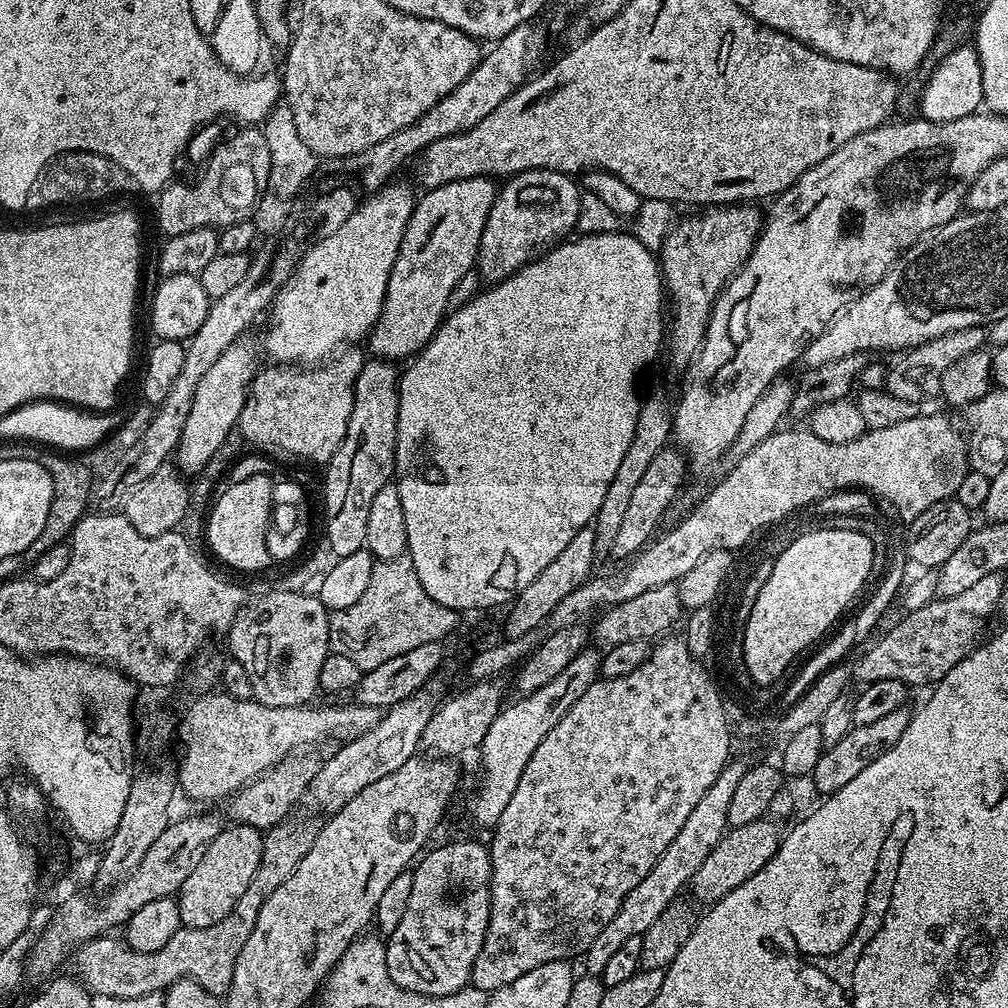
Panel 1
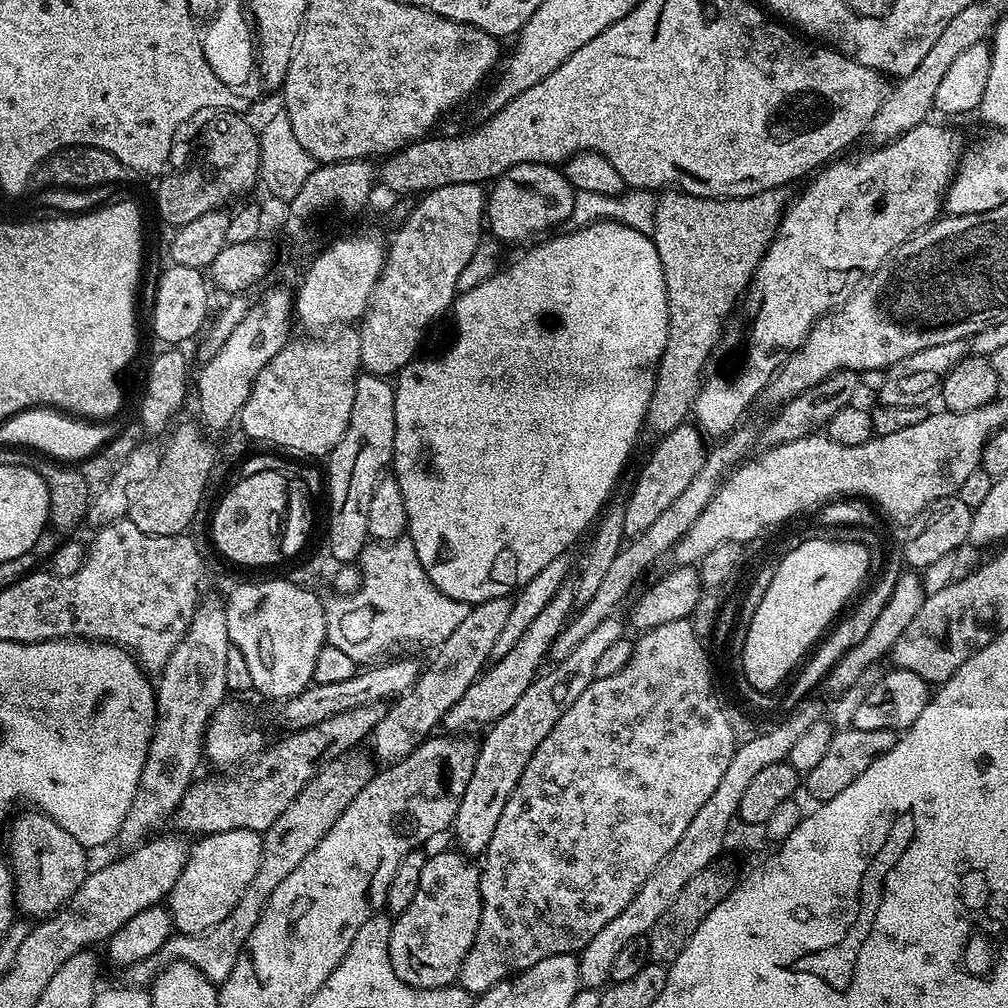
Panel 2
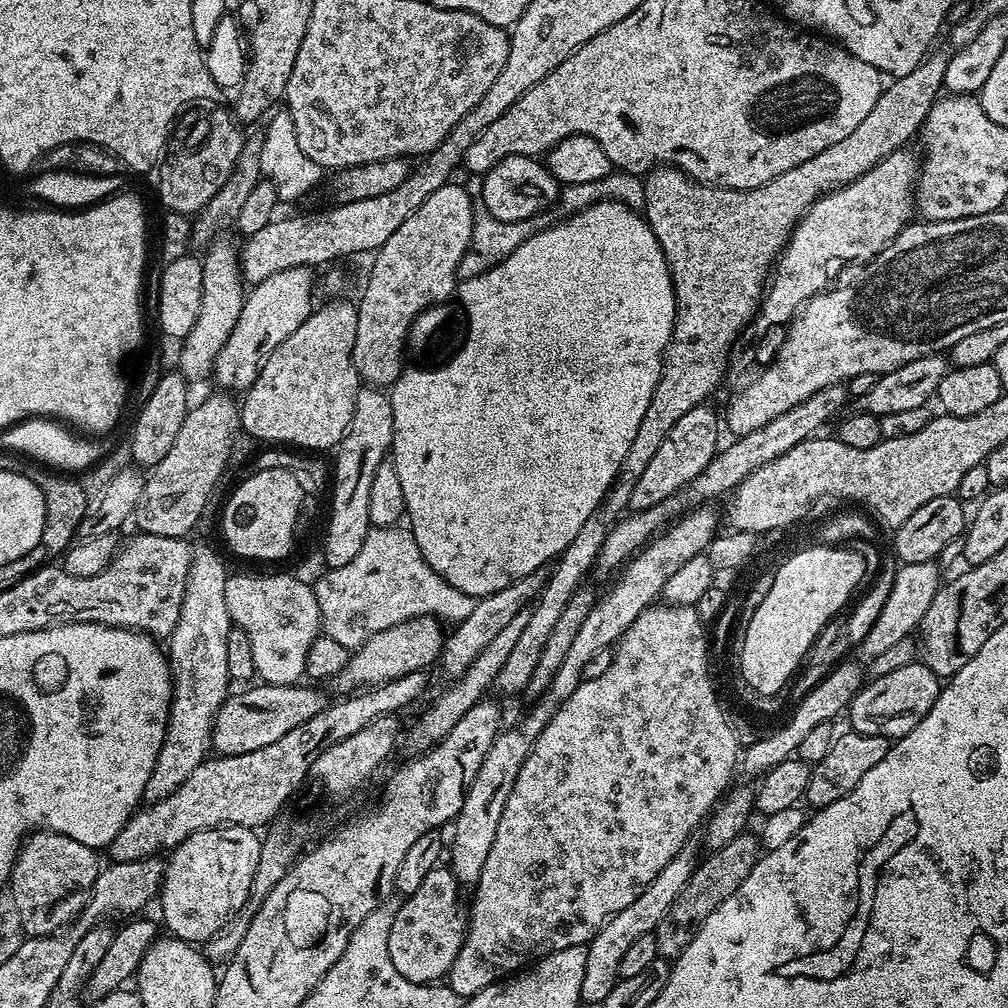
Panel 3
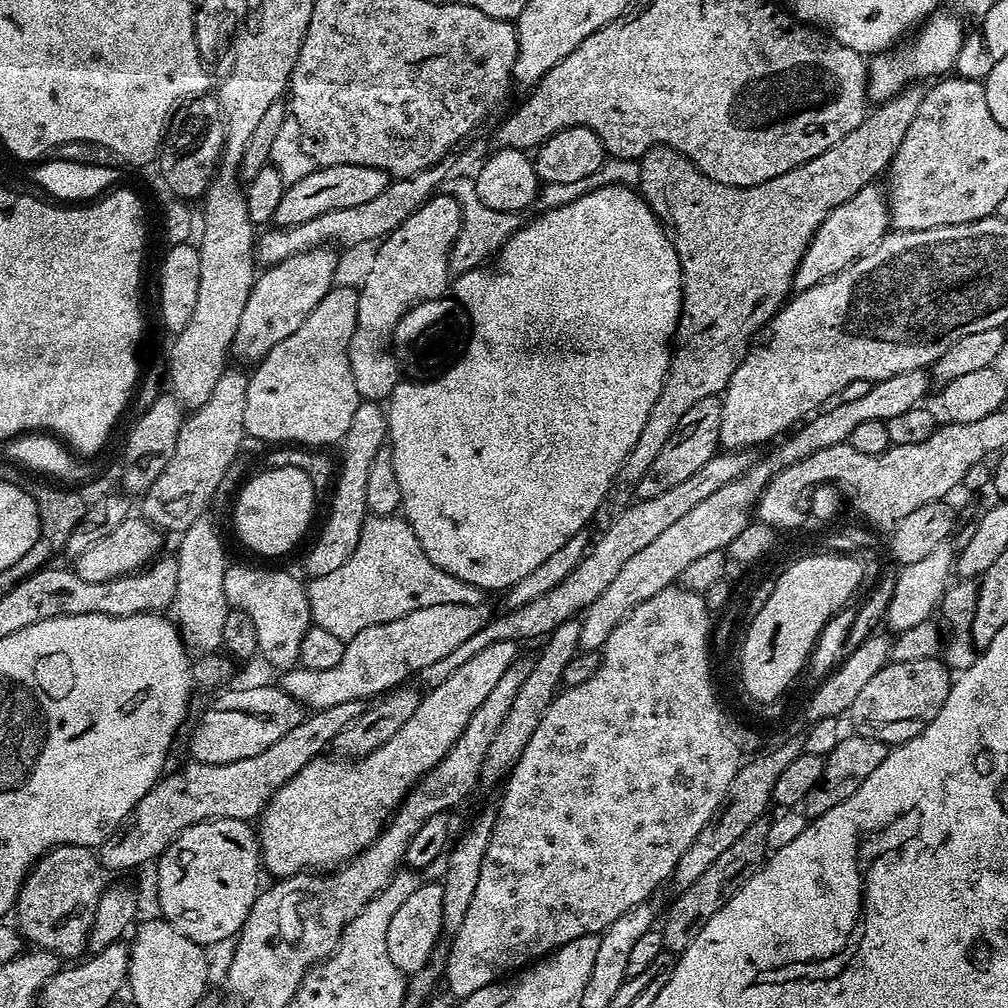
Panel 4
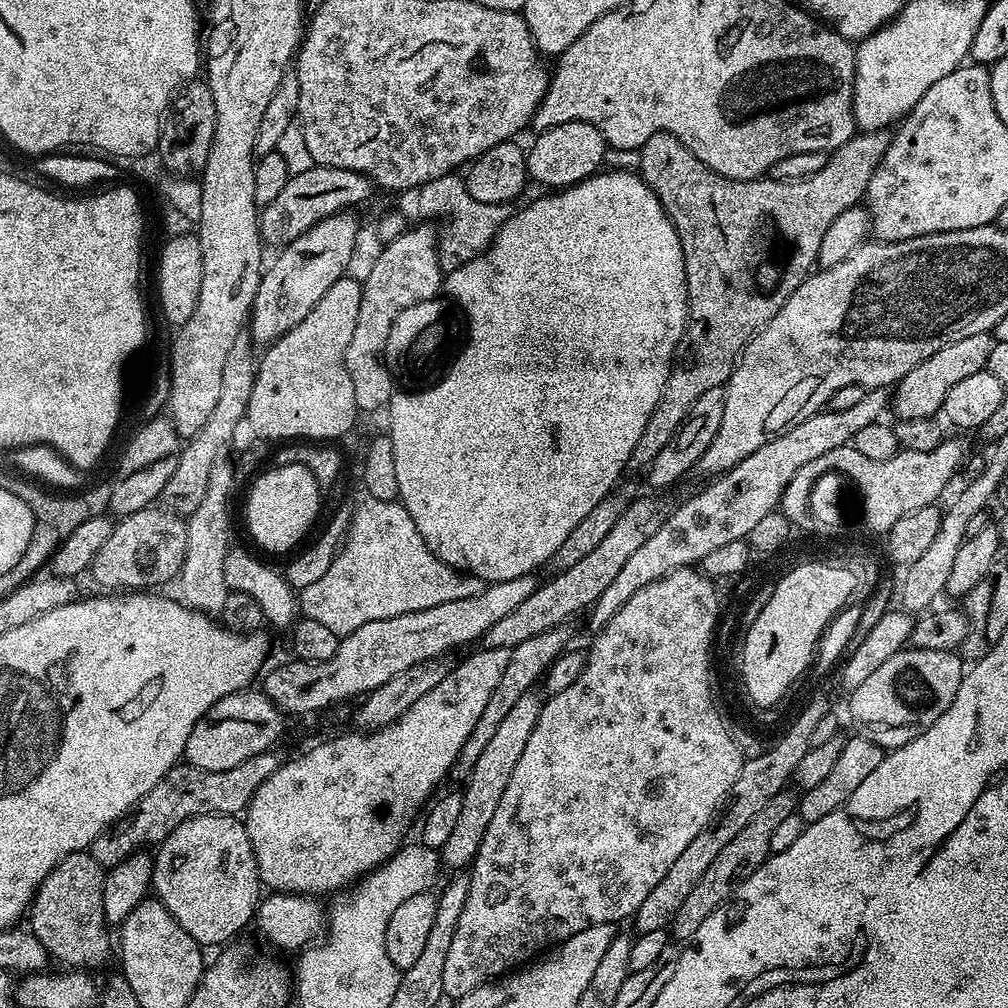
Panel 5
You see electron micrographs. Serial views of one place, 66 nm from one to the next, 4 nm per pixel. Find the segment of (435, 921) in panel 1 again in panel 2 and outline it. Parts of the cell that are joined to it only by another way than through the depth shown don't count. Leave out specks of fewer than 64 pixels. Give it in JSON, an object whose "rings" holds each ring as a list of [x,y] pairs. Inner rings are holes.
{"rings":[[[451,850],[452,852],[440,852],[437,856],[429,855],[425,859],[422,866],[422,879],[418,881],[418,891],[414,894],[414,899],[410,901],[410,906],[406,906],[406,910],[402,910],[402,914],[392,920],[392,933],[388,935],[388,953],[390,954],[390,962],[394,966],[394,974],[398,974],[398,978],[402,978],[402,982],[410,988],[445,988],[447,984],[457,983],[460,975],[460,967],[466,958],[466,954],[470,950],[470,946],[474,942],[474,938],[478,934],[478,922],[482,918],[482,894],[480,893],[480,868],[477,867],[469,857],[465,856],[459,850]]]}

